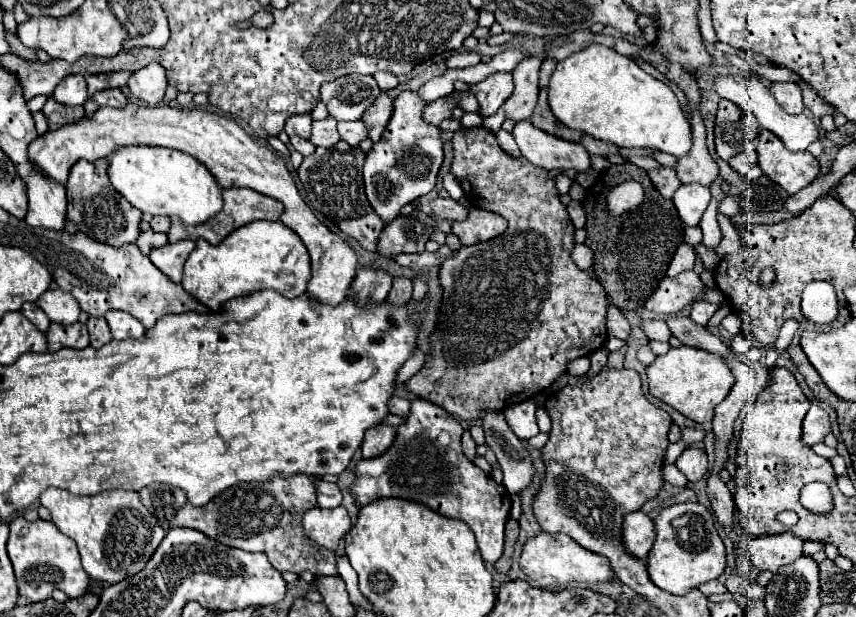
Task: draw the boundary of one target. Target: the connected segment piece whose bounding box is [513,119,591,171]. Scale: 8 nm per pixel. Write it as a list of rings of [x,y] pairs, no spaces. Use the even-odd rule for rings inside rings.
[[[529,119],[515,123],[513,137],[521,149],[521,155],[529,163],[545,171],[555,171],[555,169],[585,171],[591,167],[589,153],[581,143],[571,143],[559,137],[551,137],[535,129],[535,125],[529,123]]]

